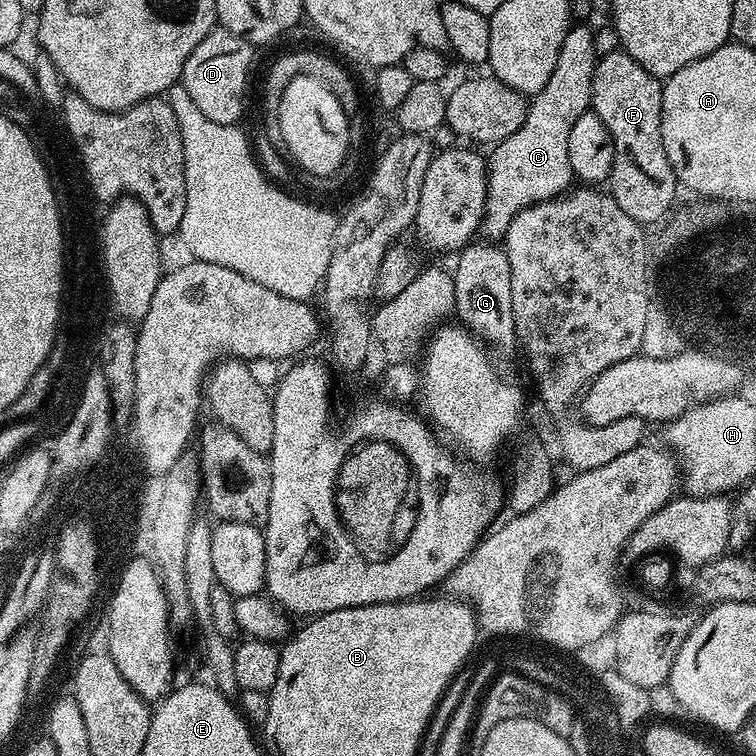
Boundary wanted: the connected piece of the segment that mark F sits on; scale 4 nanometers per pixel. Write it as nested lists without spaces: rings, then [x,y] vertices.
[[[623,50],[600,56],[592,79],[592,107],[610,130],[614,142],[614,166],[610,177],[610,194],[634,218],[645,226],[656,224],[673,211],[678,181],[662,146],[661,81],[638,66]]]

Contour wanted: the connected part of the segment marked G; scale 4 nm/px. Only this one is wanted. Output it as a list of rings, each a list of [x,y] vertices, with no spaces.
[[[476,243],[461,248],[455,257],[456,268],[452,272],[456,299],[454,316],[485,345],[493,349],[508,348],[517,343],[514,310],[510,306],[510,262],[499,243]]]

